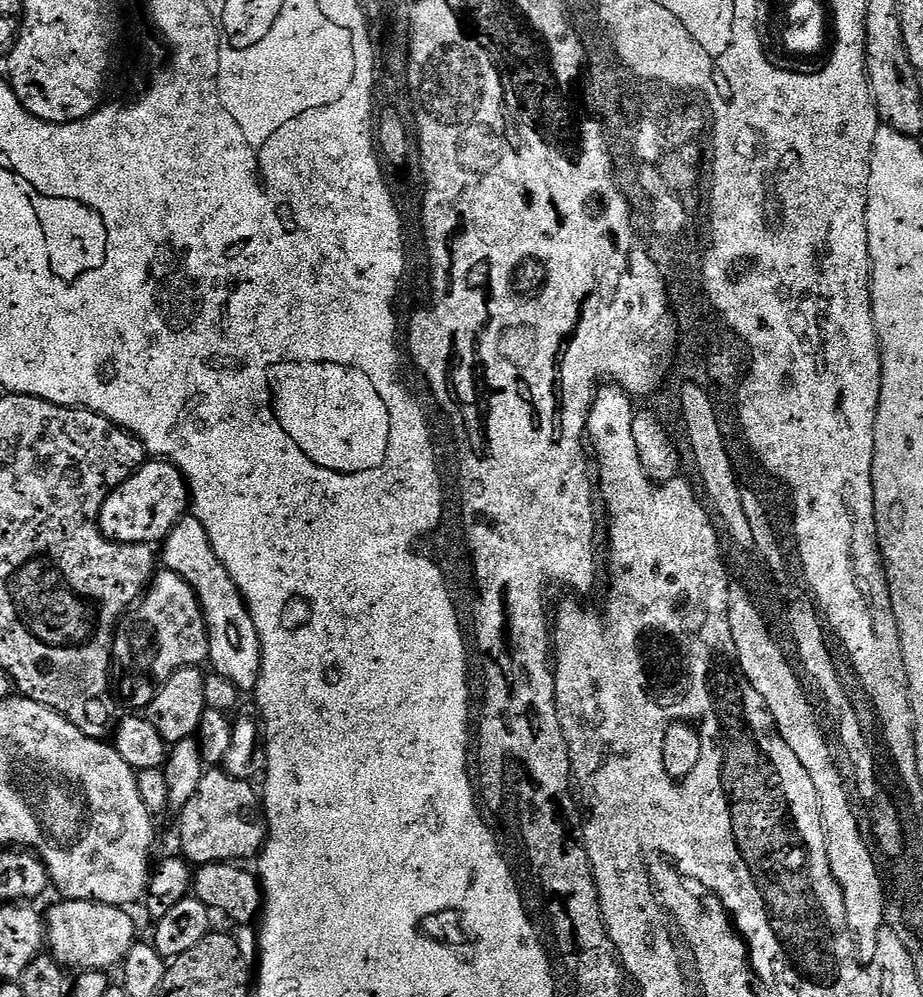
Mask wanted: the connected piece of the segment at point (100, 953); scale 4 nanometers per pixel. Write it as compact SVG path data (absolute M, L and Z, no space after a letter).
M63 898L57 899L57 904L52 904L46 911L44 916L44 930L46 933L46 948L47 951L56 959L57 962L65 968L65 970L73 970L72 968L80 968L76 970L91 970L93 972L107 973L108 968L123 965L126 954L130 954L133 944L137 943L138 936L136 936L136 924L132 921L131 911L125 910L118 904L103 904L102 902L94 902L93 900L66 900Z

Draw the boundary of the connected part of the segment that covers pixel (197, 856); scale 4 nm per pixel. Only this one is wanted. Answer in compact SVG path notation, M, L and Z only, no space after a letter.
M208 770L205 771L202 782L198 782L198 790L194 790L194 798L190 798L190 802L186 802L186 806L179 809L178 816L180 816L180 848L185 860L193 866L202 864L223 864L225 862L248 862L248 860L257 855L264 847L264 841L268 838L268 825L264 823L264 805L262 803L262 796L259 791L252 789L253 785L246 780L235 780L229 772L223 770Z

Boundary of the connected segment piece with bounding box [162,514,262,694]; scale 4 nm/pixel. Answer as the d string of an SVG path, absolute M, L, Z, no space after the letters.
M185 514L162 542L163 548L163 567L186 581L200 603L204 625L208 631L207 663L212 664L211 671L234 682L234 686L242 694L255 693L262 670L262 646L258 626L254 626L254 618L238 586L234 586L230 570L226 570L222 562L218 562L218 554L214 554L214 546L210 546L210 538L202 522L198 522L196 516Z

